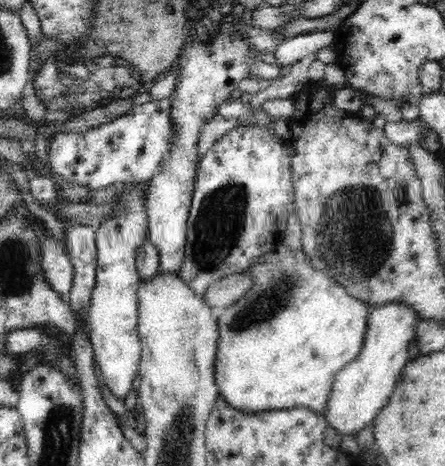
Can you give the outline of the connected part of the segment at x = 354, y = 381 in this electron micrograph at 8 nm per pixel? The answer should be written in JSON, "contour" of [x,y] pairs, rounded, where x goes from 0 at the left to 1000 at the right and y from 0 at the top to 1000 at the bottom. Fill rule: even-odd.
{"contour":[[[874,648],[838,657],[829,676],[829,706],[820,712],[818,740],[809,760],[784,777],[753,809],[739,861],[726,893],[735,916],[757,921],[766,933],[793,933],[843,893],[879,854],[892,813],[919,770],[919,736],[935,723],[937,665],[910,648]]]}

